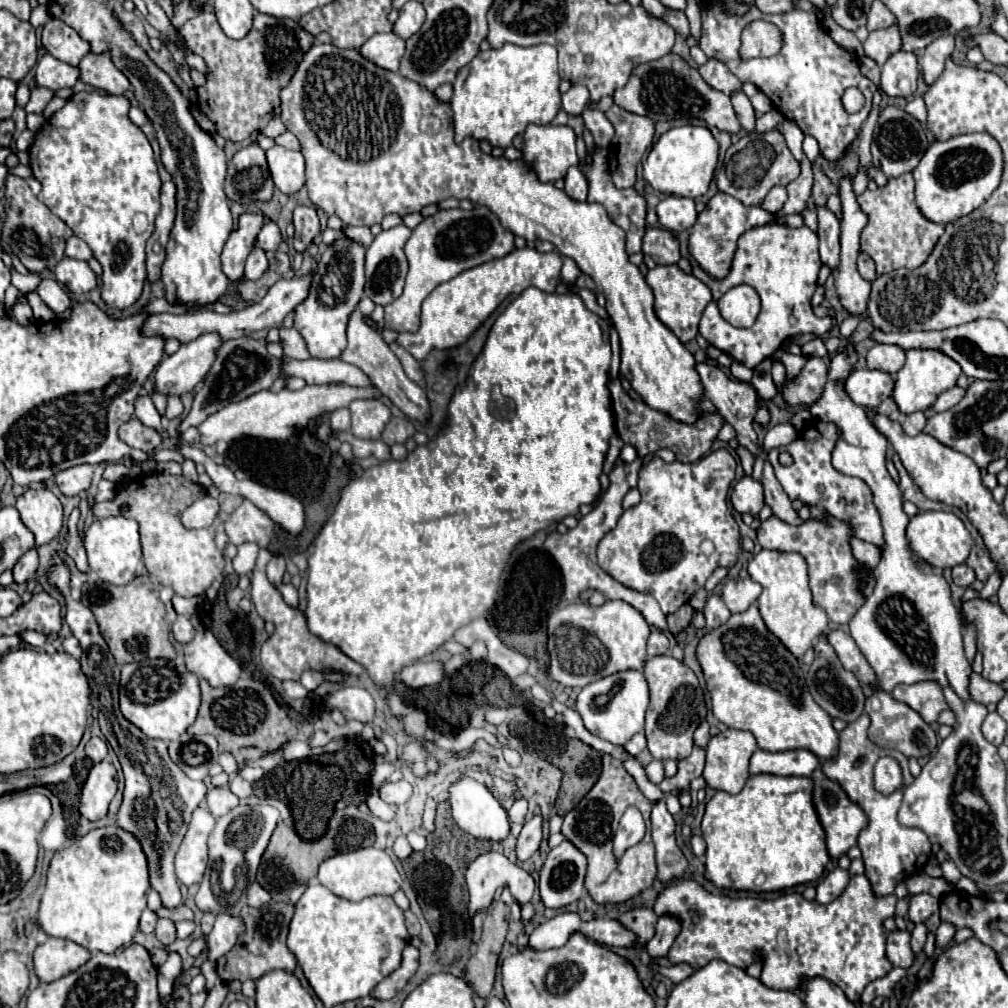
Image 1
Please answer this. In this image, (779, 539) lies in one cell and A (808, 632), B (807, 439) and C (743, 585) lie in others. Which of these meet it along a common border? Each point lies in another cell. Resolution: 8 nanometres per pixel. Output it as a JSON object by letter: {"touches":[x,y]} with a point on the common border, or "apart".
{"A":{"touches":[808,577]},"B":{"touches":[841,520]},"C":"apart"}

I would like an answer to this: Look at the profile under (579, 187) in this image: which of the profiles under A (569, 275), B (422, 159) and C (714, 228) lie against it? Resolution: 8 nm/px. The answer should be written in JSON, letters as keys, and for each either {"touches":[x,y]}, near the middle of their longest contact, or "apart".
{"A":"apart","B":{"touches":[571,197]},"C":"apart"}

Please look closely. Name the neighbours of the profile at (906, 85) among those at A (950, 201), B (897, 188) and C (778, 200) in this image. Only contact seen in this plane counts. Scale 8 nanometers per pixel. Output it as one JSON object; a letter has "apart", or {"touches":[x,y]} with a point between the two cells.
{"A":"apart","B":"apart","C":"apart"}

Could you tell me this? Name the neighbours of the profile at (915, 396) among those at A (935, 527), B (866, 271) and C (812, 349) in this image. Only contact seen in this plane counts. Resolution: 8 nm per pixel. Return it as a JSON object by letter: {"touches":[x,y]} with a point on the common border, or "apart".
{"A":"apart","B":"apart","C":"apart"}

